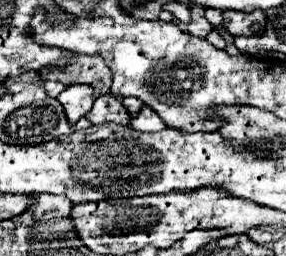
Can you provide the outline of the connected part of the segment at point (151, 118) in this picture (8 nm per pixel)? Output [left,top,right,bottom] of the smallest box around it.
[131,105,167,131]

